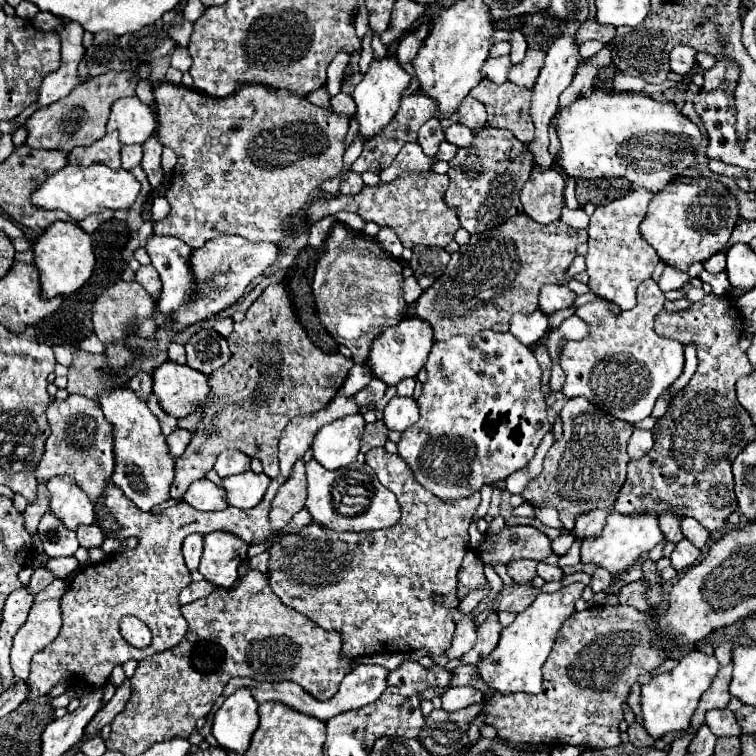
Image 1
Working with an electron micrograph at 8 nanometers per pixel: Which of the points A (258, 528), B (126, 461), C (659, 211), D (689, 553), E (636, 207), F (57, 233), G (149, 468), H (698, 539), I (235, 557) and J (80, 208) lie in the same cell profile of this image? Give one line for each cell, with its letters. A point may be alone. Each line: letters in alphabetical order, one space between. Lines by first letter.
A
B G
C
D
E
F
H
I
J

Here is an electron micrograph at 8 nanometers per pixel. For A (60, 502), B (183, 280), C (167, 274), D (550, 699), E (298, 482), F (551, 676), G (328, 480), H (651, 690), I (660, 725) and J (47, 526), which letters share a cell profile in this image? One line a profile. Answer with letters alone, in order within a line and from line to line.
A
B C
D F
E
G
H I
J

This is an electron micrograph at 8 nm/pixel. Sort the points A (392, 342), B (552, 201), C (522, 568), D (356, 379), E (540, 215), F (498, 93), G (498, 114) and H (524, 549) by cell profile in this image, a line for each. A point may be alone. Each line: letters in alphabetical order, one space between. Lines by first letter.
A
B E
C
D
F G
H

